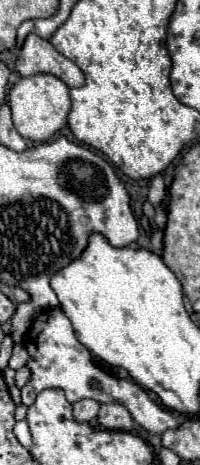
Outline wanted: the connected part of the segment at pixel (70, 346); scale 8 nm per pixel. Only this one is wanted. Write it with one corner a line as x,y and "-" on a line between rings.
61,309
43,311
35,319
25,347
29,351
27,367
31,369
31,379
21,389
25,405
33,405
35,397
43,389
61,389
61,391
65,391
69,403
77,403
81,399
95,399
99,403
121,403
123,407
129,409
131,417
147,433
161,435
167,429
177,429
179,427
177,415
173,415
169,409
165,409
165,407
157,405
155,401
151,401
151,397
147,395
145,389
141,389
133,381
117,379
117,377
105,373
99,365
95,365
93,355
77,341
75,331
71,327
71,321
63,315

